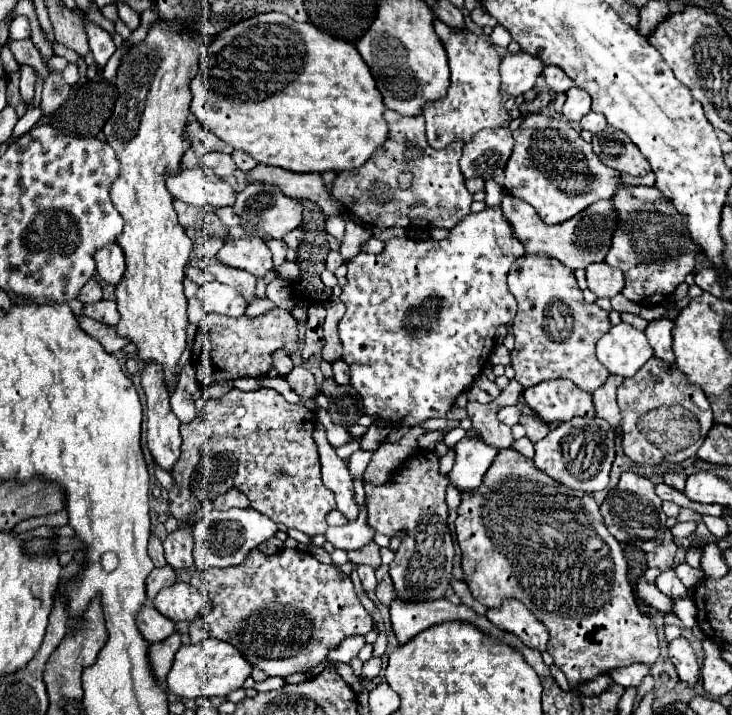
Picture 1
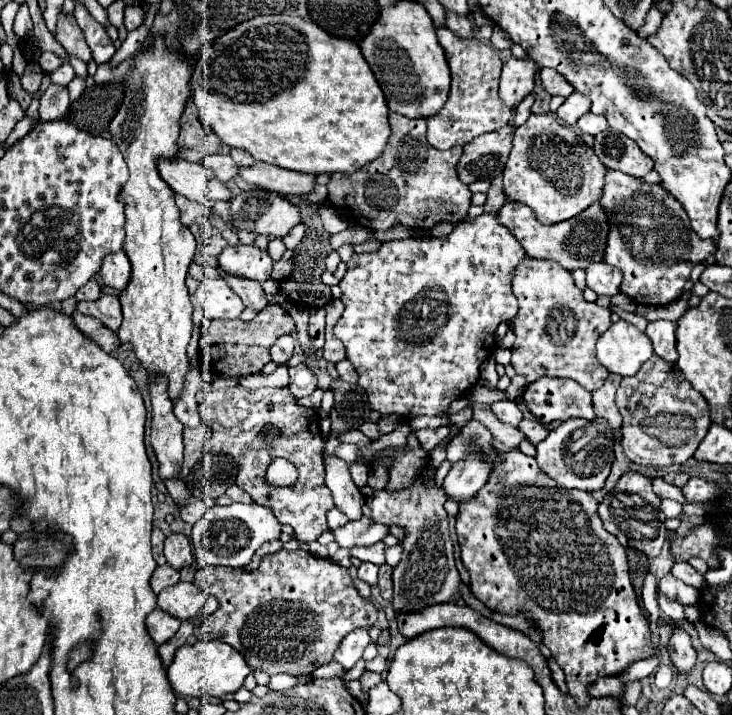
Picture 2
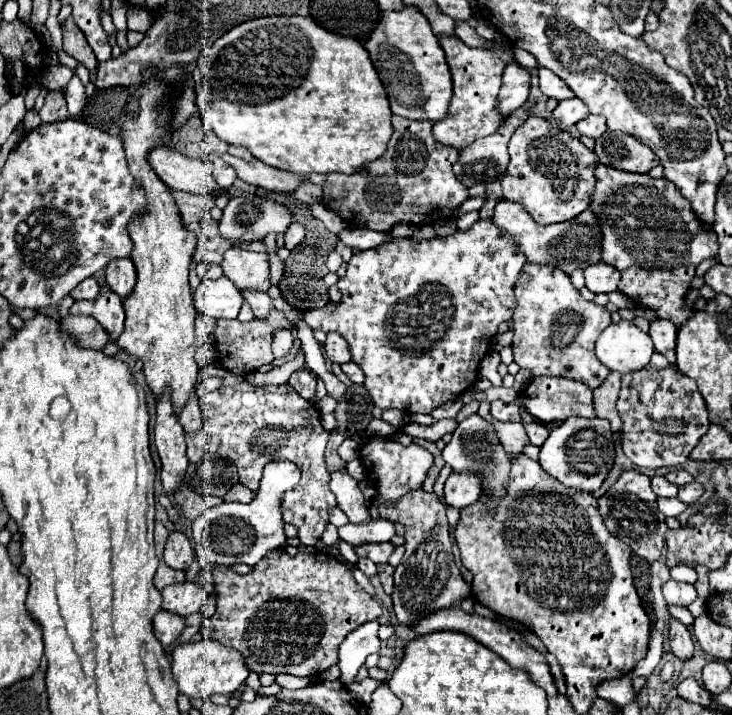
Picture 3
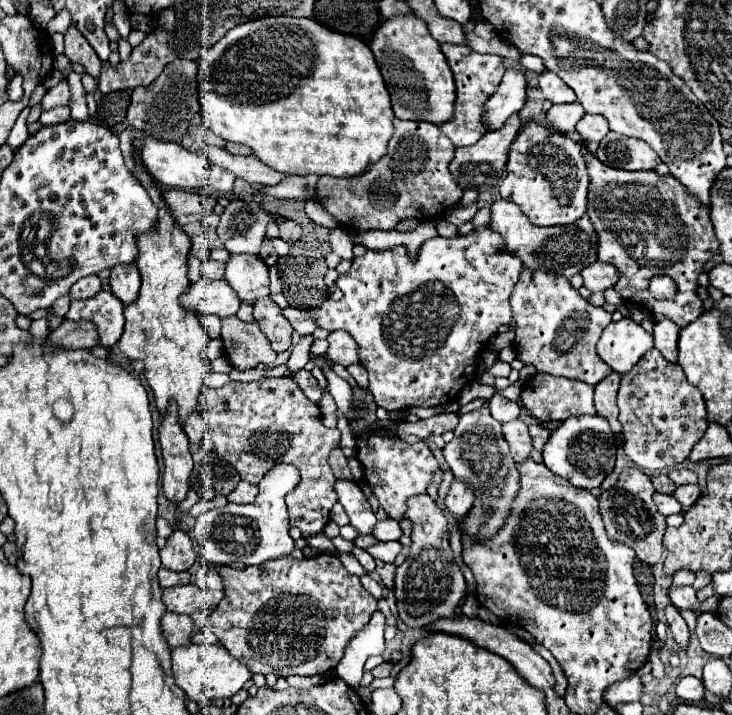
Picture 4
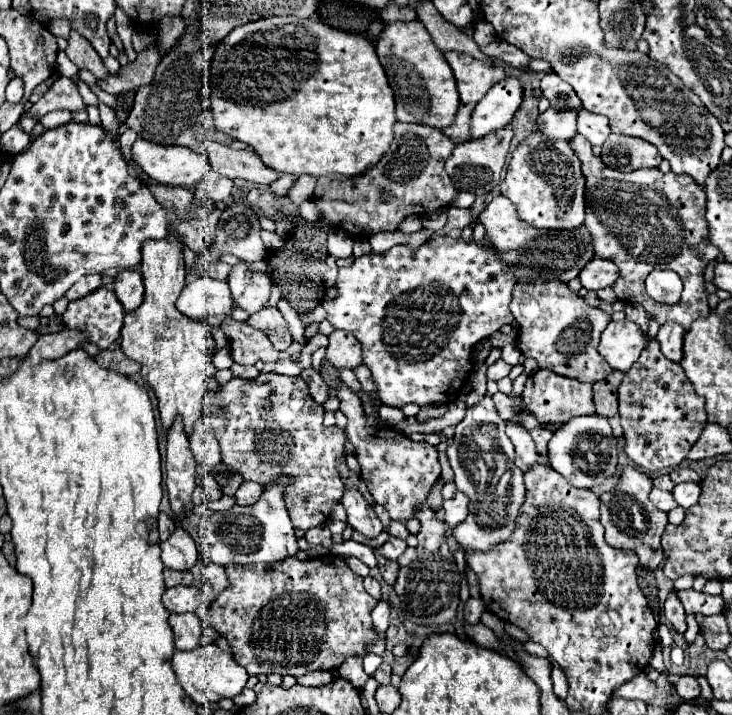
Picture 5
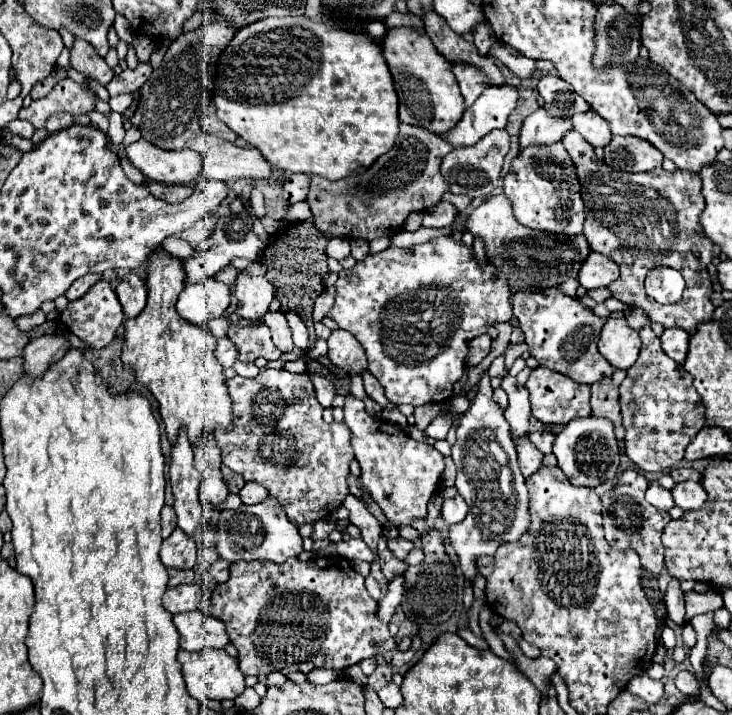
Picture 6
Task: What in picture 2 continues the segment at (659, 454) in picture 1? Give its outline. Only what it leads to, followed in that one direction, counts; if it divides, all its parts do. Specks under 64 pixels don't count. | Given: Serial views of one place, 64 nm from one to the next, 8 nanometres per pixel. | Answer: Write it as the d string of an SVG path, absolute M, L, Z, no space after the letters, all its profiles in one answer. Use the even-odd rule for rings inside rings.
M656 354L634 376L622 378L616 394L616 406L624 418L622 424L622 448L624 454L640 466L670 466L688 460L710 428L708 404L686 382L680 370L658 358Z

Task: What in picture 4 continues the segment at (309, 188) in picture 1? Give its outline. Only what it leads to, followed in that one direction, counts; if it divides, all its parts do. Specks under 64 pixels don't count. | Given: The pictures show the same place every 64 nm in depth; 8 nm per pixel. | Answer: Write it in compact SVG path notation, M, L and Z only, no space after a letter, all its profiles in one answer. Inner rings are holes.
M218 146L204 148L204 154L212 160L212 164L216 164L216 166L236 174L236 178L242 178L252 184L272 186L284 178L284 174L280 174L280 172L272 170L270 166L266 166L264 162L260 162L254 154L236 156L236 154L230 154L226 148L218 148Z

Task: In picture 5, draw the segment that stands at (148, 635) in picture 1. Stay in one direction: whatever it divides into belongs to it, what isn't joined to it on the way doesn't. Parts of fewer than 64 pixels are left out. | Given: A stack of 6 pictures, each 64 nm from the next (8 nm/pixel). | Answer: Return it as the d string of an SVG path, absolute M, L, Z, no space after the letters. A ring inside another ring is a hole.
M196 612L170 614L168 622L174 630L178 650L194 650L204 642L216 642L218 638L222 638L216 634L216 630L208 630Z

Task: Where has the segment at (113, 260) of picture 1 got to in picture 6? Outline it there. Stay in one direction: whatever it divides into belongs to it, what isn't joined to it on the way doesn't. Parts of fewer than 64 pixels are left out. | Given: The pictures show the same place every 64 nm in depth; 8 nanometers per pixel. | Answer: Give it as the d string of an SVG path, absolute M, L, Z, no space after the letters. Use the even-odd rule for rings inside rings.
M130 272L126 274L118 288L116 288L116 294L118 294L118 300L124 308L124 314L126 318L136 318L144 308L146 308L146 300L148 300L148 290L146 290L146 284L144 280Z

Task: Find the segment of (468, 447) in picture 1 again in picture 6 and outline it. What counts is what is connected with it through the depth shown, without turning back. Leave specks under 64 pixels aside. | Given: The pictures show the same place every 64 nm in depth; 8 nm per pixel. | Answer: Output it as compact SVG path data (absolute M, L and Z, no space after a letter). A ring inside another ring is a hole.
M460 494L452 500L444 500L442 518L446 520L446 524L458 524L466 518L466 514L468 514L468 506Z

